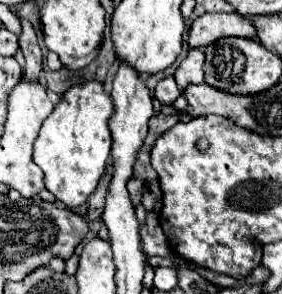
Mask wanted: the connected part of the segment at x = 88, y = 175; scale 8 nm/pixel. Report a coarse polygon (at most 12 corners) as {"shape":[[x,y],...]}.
{"shape":[[69,88],[33,162],[65,208],[85,204],[111,152],[111,96]]}

